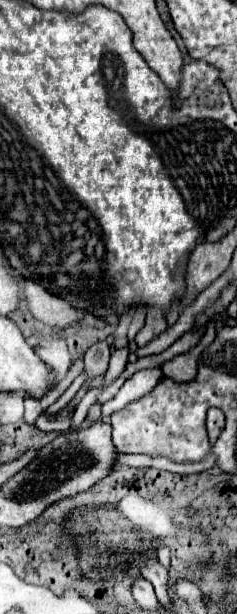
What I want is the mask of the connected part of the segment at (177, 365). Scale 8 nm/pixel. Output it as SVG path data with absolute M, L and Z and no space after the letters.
M207 330L205 336L201 338L201 342L199 342L195 348L191 348L187 354L181 354L181 356L177 356L175 360L167 362L167 364L161 368L163 374L165 374L167 378L175 380L175 382L189 382L189 380L193 380L193 378L197 376L199 354L201 354L213 340L215 340L215 334L211 336L209 330Z

